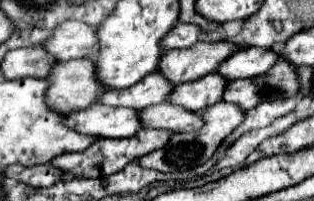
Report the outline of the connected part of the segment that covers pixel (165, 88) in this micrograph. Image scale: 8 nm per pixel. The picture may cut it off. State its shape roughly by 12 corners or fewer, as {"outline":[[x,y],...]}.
{"outline":[[161,71],[133,87],[111,89],[99,103],[139,111],[167,101],[175,85]]}

